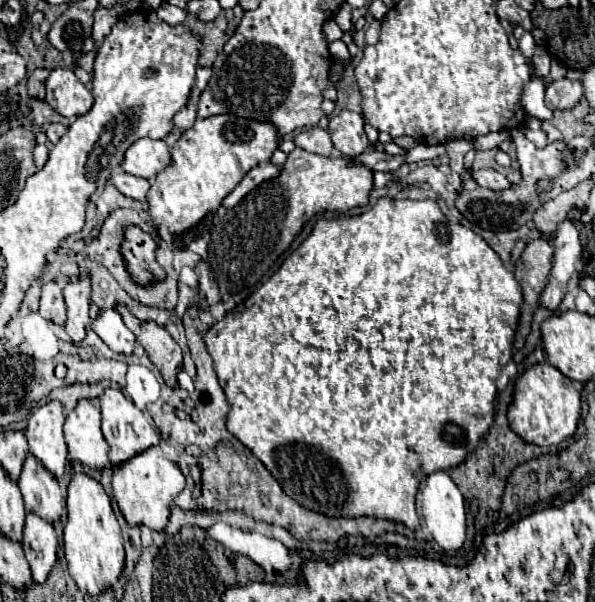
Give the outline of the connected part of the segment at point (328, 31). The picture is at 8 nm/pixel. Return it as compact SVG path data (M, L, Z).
M328 20L328 22L324 24L324 34L326 34L326 40L328 40L328 42L334 42L334 40L340 40L344 32L338 28L338 24L336 24L334 20Z

